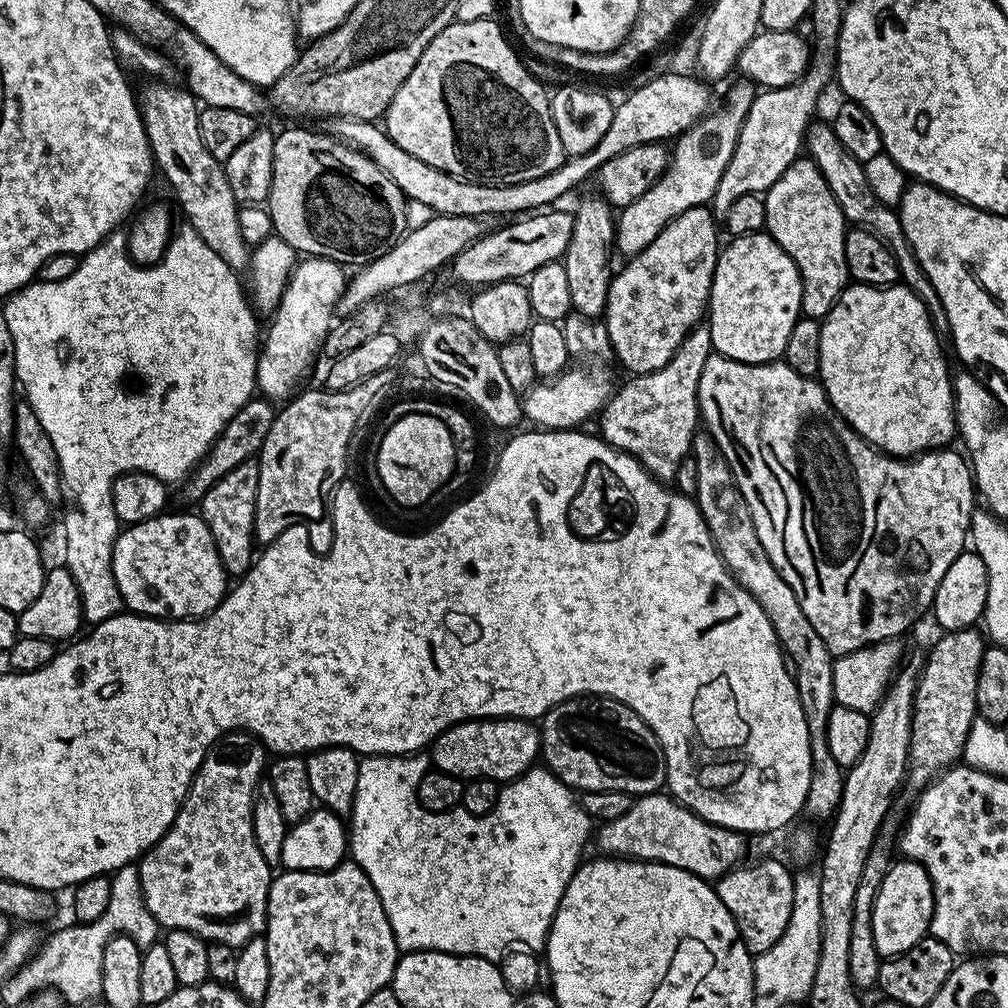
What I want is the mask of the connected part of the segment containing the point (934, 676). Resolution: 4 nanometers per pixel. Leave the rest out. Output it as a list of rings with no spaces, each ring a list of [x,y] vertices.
[[[975,627],[959,628],[956,632],[944,632],[941,640],[928,652],[924,668],[919,669],[912,707],[912,729],[908,751],[908,775],[906,788],[913,794],[924,791],[945,768],[953,767],[963,757],[970,726],[978,718],[976,691],[978,690],[978,666],[982,666],[982,654],[986,636]]]

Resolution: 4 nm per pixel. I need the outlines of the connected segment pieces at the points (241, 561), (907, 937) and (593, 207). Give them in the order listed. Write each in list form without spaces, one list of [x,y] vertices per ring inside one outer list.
[[[255,459],[242,462],[242,466],[234,466],[226,478],[219,480],[202,501],[202,515],[208,524],[210,534],[218,546],[218,554],[222,558],[222,566],[229,577],[245,576],[254,559],[254,502],[258,498],[259,463]]]
[[[897,859],[889,868],[886,878],[882,878],[882,886],[874,902],[874,946],[880,951],[881,957],[902,954],[910,950],[914,942],[929,935],[933,910],[932,879],[924,867],[913,860]]]
[[[593,194],[574,208],[572,218],[572,233],[570,242],[564,251],[562,262],[566,266],[566,279],[570,290],[570,302],[572,311],[582,314],[587,320],[600,320],[604,315],[604,307],[608,301],[608,291],[612,285],[614,267],[612,268],[612,252],[614,256],[614,241],[616,239],[616,220],[614,209],[603,196]]]

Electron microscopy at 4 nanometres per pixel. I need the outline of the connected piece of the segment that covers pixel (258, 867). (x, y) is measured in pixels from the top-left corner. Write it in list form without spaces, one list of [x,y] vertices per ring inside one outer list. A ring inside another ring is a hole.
[[[228,732],[223,738],[212,745],[212,749],[206,754],[202,766],[196,771],[192,778],[192,785],[184,795],[184,803],[181,804],[174,822],[166,830],[166,834],[147,852],[139,857],[138,867],[140,869],[140,885],[146,906],[150,914],[155,918],[161,929],[186,930],[201,936],[205,942],[213,944],[225,944],[231,948],[239,950],[246,942],[257,939],[263,933],[265,924],[268,923],[268,891],[274,879],[273,869],[262,858],[262,850],[258,850],[258,842],[254,842],[254,826],[252,825],[252,802],[256,798],[258,785],[266,772],[266,760],[264,764],[266,749],[251,732]]]

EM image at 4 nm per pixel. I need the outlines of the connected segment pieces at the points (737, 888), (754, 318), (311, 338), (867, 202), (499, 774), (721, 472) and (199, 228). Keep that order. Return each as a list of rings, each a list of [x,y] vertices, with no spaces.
[[[780,860],[748,863],[730,869],[715,881],[714,887],[722,906],[726,906],[726,910],[730,910],[730,914],[736,919],[740,940],[749,952],[755,954],[770,950],[770,946],[774,946],[774,942],[782,938],[786,922],[790,922],[790,910],[794,910],[794,872]]]
[[[767,231],[734,236],[727,242],[729,244],[719,249],[716,258],[706,309],[706,326],[712,335],[713,349],[721,356],[747,364],[779,361],[786,350],[790,330],[794,330],[794,322],[802,315],[802,278],[798,274],[798,266],[794,266],[790,254],[786,254],[786,250],[782,250],[782,246],[778,246],[778,242],[774,242]]]
[[[305,257],[293,268],[288,278],[287,288],[283,292],[279,306],[272,314],[272,324],[268,328],[266,338],[262,340],[256,359],[256,384],[259,393],[269,401],[279,402],[291,399],[306,374],[309,372],[314,357],[319,357],[322,344],[334,322],[336,304],[347,286],[348,276],[345,269],[328,257]]]
[[[809,123],[806,133],[806,152],[818,166],[822,178],[826,178],[826,186],[830,186],[830,194],[834,194],[834,202],[838,202],[845,221],[849,225],[865,228],[867,232],[874,233],[891,250],[900,271],[900,280],[918,294],[920,301],[927,306],[928,314],[937,329],[947,329],[948,319],[942,310],[942,302],[938,298],[930,278],[926,278],[922,266],[916,261],[912,247],[908,245],[908,239],[902,230],[902,222],[897,209],[883,204],[878,198],[878,194],[874,194],[874,190],[866,178],[866,170],[862,161],[854,158],[854,154],[850,154],[846,150],[846,146],[842,146],[842,142],[838,142],[838,134],[834,134],[831,123],[816,123]]]
[[[481,718],[452,724],[430,745],[435,771],[459,776],[461,780],[516,779],[537,763],[541,755],[540,729],[524,718]]]
[[[706,430],[697,431],[692,438],[690,456],[696,462],[694,499],[702,518],[708,523],[708,533],[722,562],[730,569],[735,580],[750,593],[754,602],[762,606],[785,657],[795,663],[793,680],[798,690],[798,702],[802,702],[802,714],[806,718],[806,730],[810,734],[812,755],[812,777],[810,790],[806,794],[804,812],[816,820],[831,821],[840,805],[845,774],[845,769],[841,768],[838,762],[834,762],[834,754],[830,754],[830,744],[826,742],[826,722],[830,720],[830,710],[837,705],[834,698],[833,654],[826,642],[818,638],[818,630],[810,626],[810,618],[802,614],[802,606],[798,606],[794,590],[786,586],[786,578],[778,574],[774,562],[770,562],[770,554],[766,554],[762,542],[758,542],[758,530],[754,530],[750,506],[746,506],[746,498],[742,498],[742,490],[738,490],[734,474],[722,450],[718,450],[718,442],[714,442],[714,438]]]
[[[148,84],[141,92],[139,89],[140,117],[148,145],[152,147],[152,158],[159,174],[161,172],[165,182],[172,187],[188,219],[185,220],[187,227],[194,229],[202,242],[206,242],[206,246],[210,246],[210,250],[214,250],[228,268],[240,274],[247,269],[250,259],[250,243],[240,225],[242,208],[230,190],[223,163],[216,160],[202,143],[202,130],[198,130],[201,105],[191,92],[180,88],[172,84]]]

